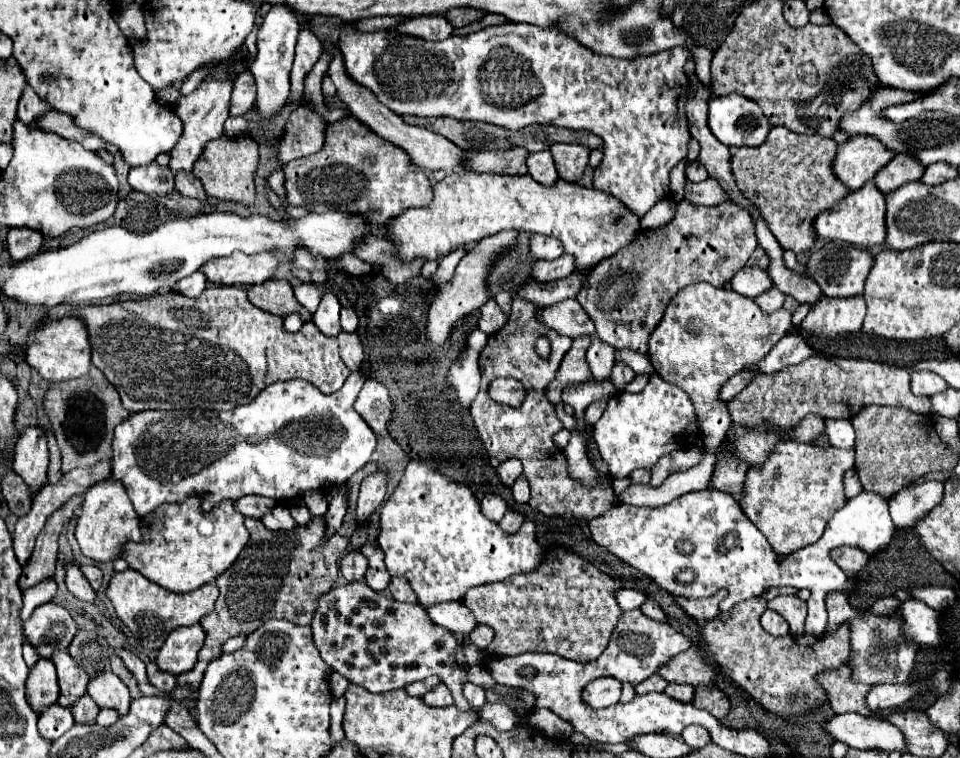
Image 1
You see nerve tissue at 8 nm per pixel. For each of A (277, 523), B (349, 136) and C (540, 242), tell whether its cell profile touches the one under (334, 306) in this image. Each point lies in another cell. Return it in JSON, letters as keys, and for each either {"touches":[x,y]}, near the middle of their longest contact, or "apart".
{"A":"apart","B":"apart","C":"apart"}

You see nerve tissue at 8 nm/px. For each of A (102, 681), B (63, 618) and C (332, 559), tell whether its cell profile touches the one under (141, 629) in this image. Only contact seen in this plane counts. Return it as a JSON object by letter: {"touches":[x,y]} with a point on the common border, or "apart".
{"A":"apart","B":"apart","C":{"touches":[215,602]}}

